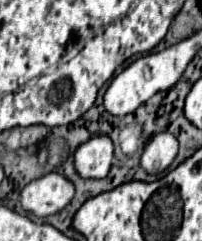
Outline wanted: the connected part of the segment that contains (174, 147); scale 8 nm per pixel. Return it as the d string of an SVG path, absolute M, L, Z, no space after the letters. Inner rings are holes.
M160 133L146 143L142 153L142 169L150 175L164 173L178 153L178 141L172 133Z

